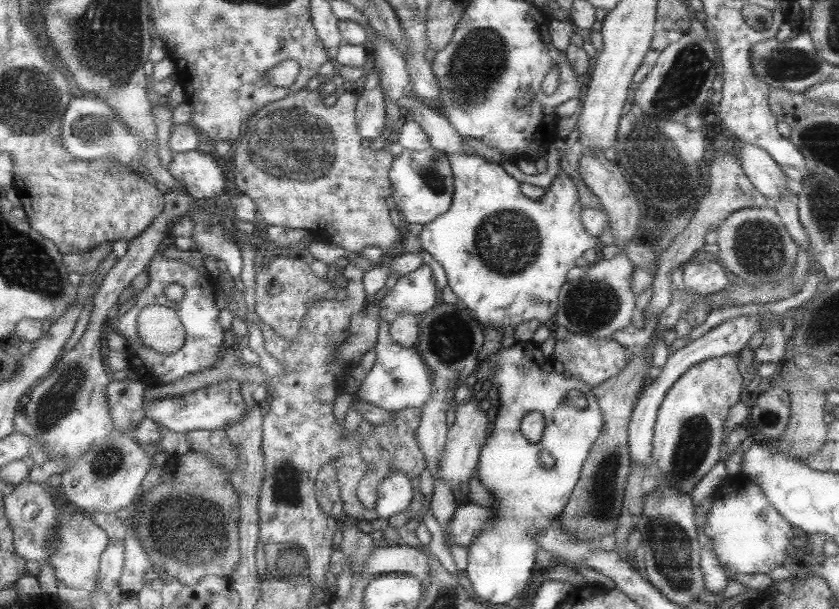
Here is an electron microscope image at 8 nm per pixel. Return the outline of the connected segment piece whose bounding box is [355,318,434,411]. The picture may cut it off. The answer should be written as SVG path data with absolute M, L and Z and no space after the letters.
M382 318L379 341L374 349L376 363L362 380L355 395L373 406L388 411L421 409L434 391L431 370L417 349L405 348L393 341L389 334L390 324L391 322Z

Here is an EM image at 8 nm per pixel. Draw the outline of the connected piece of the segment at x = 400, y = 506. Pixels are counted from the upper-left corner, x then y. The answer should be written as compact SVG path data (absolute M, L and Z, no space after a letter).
M395 471L379 485L379 500L374 508L378 517L389 519L390 516L410 508L415 490L408 481L406 472Z

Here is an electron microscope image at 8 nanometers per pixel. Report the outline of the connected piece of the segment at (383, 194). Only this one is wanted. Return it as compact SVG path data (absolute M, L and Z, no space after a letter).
M343 86L332 106L325 106L323 97L320 90L303 89L251 115L234 153L232 167L236 188L255 202L260 228L281 226L289 229L289 234L303 229L321 236L327 243L337 244L348 254L357 256L363 248L376 246L387 256L395 242L403 241L405 236L405 232L393 224L387 206L387 196L394 192L390 170L395 156L389 150L363 148L356 118L358 97L350 88Z

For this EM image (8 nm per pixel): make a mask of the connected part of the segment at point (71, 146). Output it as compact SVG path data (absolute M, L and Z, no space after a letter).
M85 94L73 97L67 107L62 122L62 147L73 157L83 160L113 157L133 167L135 161L141 161L149 174L149 179L159 181L168 188L184 188L184 186L163 166L157 155L157 147L142 146L142 138L118 117L116 109L98 96Z

